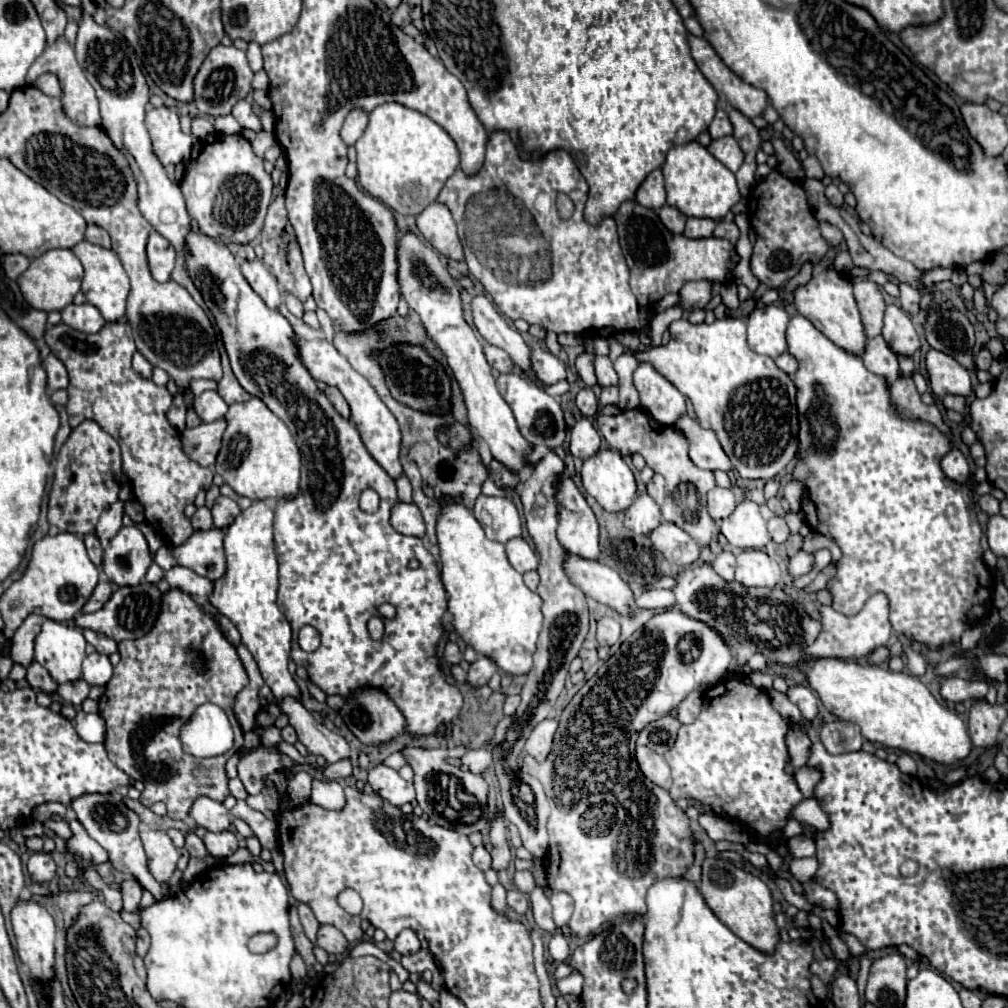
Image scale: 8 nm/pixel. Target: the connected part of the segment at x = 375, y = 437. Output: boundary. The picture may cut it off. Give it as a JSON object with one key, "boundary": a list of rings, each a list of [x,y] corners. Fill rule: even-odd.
{"boundary":[[[294,334],[294,344],[298,350],[298,358],[300,362],[308,368],[308,372],[312,374],[312,378],[316,382],[324,382],[328,386],[338,386],[338,390],[342,392],[342,396],[346,398],[346,402],[350,404],[352,410],[352,422],[356,424],[362,442],[366,446],[366,450],[370,452],[370,456],[390,474],[390,476],[404,476],[402,464],[400,464],[400,428],[396,418],[392,416],[392,412],[386,408],[386,404],[380,400],[380,396],[376,394],[376,390],[370,386],[370,382],[360,376],[344,356],[340,356],[340,352],[334,348],[334,344],[326,342],[324,338],[316,338],[316,340],[304,340],[302,336]]]}

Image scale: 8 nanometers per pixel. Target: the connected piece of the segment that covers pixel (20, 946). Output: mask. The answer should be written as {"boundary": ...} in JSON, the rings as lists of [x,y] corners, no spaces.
{"boundary":[[[34,900],[18,902],[12,910],[12,926],[16,934],[16,952],[20,960],[28,966],[30,970],[30,980],[34,986],[40,988],[40,994],[44,1000],[52,996],[50,982],[56,978],[56,968],[54,968],[54,936],[56,936],[56,926],[52,916]]]}

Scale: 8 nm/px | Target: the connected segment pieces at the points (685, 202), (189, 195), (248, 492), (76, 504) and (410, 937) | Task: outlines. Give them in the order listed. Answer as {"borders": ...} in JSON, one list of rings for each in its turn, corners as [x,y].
{"borders":[[[[698,142],[674,146],[666,156],[662,174],[664,174],[664,182],[666,182],[668,204],[678,208],[686,216],[710,218],[714,222],[720,222],[730,212],[730,208],[740,200],[740,192],[738,192],[734,174],[724,164],[720,164]]],[[[212,132],[208,136],[196,140],[192,146],[192,156],[190,156],[190,162],[186,166],[180,186],[182,186],[182,192],[186,198],[190,218],[196,222],[196,228],[200,234],[210,236],[224,244],[230,244],[230,242],[248,244],[262,232],[266,208],[272,200],[272,178],[264,170],[262,158],[258,158],[252,152],[250,142],[242,134],[228,136],[222,132]]],[[[256,396],[246,402],[230,404],[224,420],[228,426],[214,464],[224,482],[236,494],[252,500],[296,496],[300,482],[300,452],[288,426]]],[[[84,420],[72,430],[56,456],[52,490],[48,496],[48,522],[60,532],[86,536],[94,532],[100,514],[118,500],[122,458],[118,442],[94,420]]],[[[402,930],[394,940],[394,950],[400,954],[414,954],[420,950],[420,940],[412,930]]]]}

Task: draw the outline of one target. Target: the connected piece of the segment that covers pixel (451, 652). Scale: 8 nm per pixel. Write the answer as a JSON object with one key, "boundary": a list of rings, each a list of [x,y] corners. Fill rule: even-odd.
{"boundary":[[[446,642],[446,646],[444,646],[444,660],[448,664],[458,664],[462,660],[462,654],[460,654],[460,650],[458,650],[458,646],[454,642]]]}

